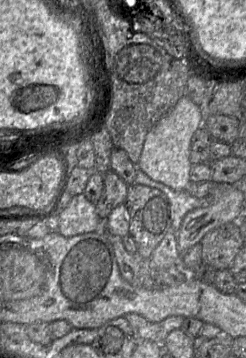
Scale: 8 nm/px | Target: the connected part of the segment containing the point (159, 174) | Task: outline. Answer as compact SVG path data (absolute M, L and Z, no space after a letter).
M188 96L181 97L147 133L137 167L154 181L175 190L185 190L190 180L192 163L190 144L196 130L205 119L204 111Z

